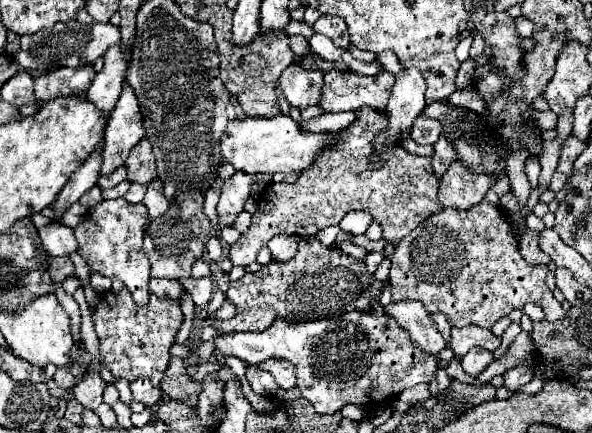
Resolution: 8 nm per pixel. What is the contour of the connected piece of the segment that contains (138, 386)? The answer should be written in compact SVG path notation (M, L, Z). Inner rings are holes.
M139 377L131 383L131 391L133 391L133 399L141 401L143 405L151 407L151 405L157 405L159 399L161 399L161 389L151 385L151 381L147 377Z

